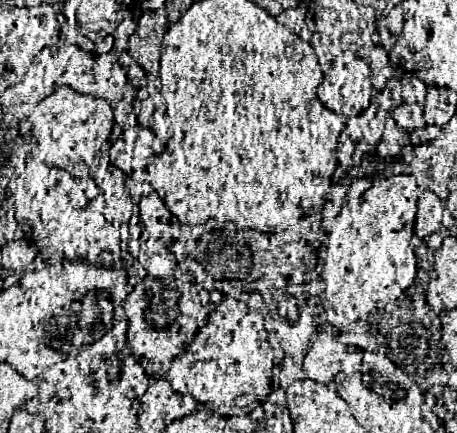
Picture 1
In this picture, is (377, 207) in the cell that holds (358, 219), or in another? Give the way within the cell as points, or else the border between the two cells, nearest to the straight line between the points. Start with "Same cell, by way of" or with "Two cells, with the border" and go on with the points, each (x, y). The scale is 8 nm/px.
Same cell, by way of (366, 210)

